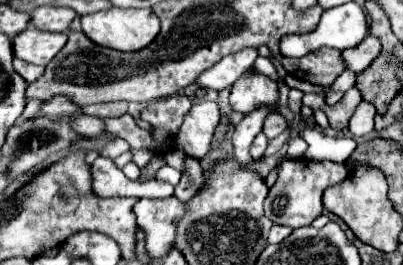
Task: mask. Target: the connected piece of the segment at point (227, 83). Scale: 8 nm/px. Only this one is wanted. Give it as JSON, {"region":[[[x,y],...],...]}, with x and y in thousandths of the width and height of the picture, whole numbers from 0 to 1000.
{"region":[[[610,185],[610,192],[591,192],[586,208],[566,208],[531,253],[511,260],[506,283],[486,298],[486,321],[501,336],[531,336],[531,343],[566,336],[576,328],[586,291],[600,283],[605,260],[625,253],[635,215],[640,215],[635,185]]]}

